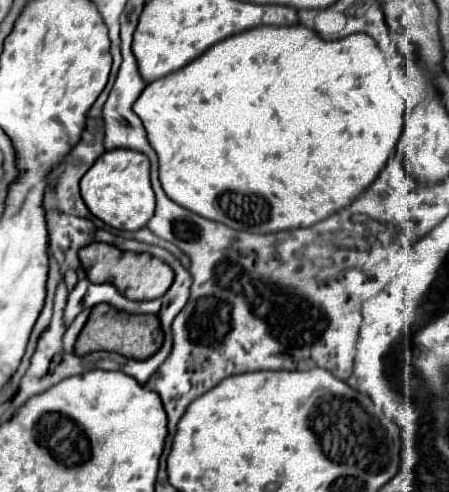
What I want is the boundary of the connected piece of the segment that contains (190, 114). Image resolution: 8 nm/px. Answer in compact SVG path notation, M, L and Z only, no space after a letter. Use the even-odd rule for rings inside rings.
M296 24L292 28L260 26L258 30L246 30L242 34L236 34L234 38L226 38L214 44L206 54L202 54L182 70L150 82L144 94L140 94L140 98L134 102L134 112L144 122L148 144L154 148L158 156L158 176L166 196L178 206L206 220L214 220L228 228L244 230L250 234L272 234L282 230L308 228L326 220L338 210L350 206L380 176L388 160L396 154L396 146L404 130L404 100L388 86L388 70L384 54L376 46L376 42L368 34L350 34L342 40L322 40L314 30L302 24Z

